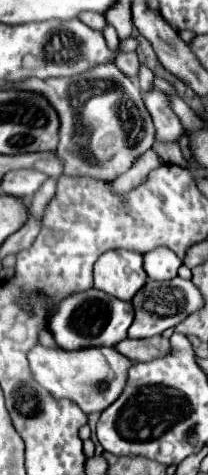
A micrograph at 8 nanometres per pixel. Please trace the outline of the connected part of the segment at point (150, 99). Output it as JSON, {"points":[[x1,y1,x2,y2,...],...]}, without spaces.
{"points":[[152,89,152,91,144,93,142,99,144,99,148,113,152,115,152,121,156,127,156,137,162,141,176,141,184,133,184,127,182,127,178,115,172,111,168,97,164,93,160,93,158,89]]}

